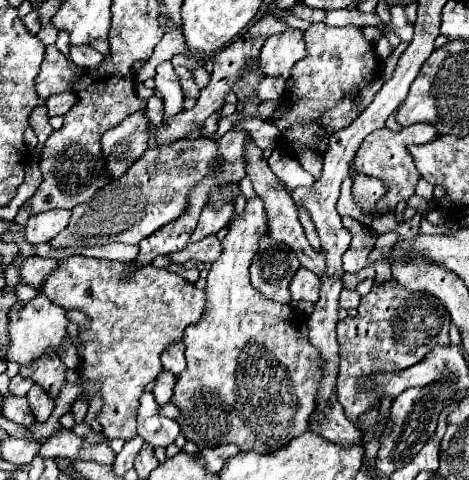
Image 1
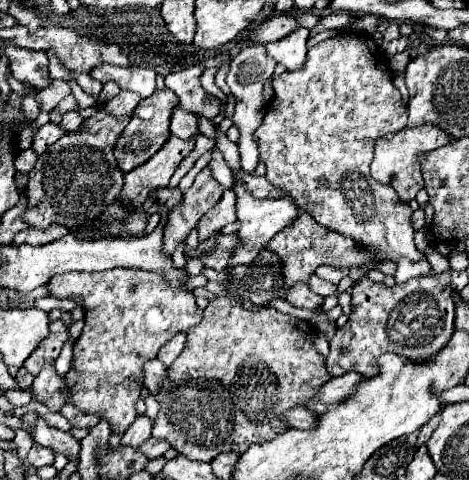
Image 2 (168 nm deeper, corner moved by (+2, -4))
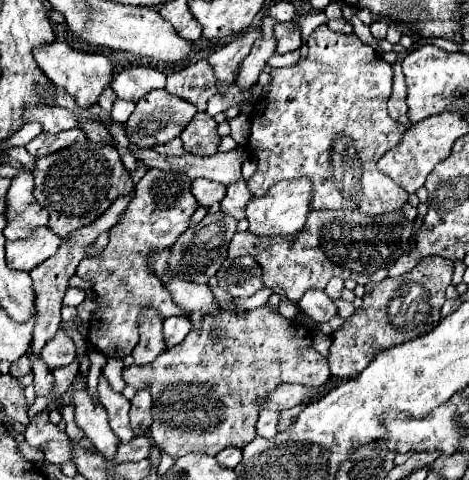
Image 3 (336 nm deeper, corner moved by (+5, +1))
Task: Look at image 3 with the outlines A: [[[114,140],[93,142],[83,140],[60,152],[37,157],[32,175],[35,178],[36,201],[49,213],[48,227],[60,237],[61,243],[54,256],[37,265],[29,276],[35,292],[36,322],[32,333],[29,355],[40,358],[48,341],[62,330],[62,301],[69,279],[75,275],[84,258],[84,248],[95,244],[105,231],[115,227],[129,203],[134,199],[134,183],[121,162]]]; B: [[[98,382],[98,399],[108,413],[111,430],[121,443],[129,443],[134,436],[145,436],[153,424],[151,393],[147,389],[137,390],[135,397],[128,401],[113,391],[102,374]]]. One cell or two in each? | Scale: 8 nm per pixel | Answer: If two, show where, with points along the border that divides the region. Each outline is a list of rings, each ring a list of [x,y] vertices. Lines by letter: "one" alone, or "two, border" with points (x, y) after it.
A: two, border (133, 191), (127, 195), (119, 196), (91, 222), (74, 229), (61, 240)
B: two, border (130, 401), (128, 410), (129, 426), (134, 435)

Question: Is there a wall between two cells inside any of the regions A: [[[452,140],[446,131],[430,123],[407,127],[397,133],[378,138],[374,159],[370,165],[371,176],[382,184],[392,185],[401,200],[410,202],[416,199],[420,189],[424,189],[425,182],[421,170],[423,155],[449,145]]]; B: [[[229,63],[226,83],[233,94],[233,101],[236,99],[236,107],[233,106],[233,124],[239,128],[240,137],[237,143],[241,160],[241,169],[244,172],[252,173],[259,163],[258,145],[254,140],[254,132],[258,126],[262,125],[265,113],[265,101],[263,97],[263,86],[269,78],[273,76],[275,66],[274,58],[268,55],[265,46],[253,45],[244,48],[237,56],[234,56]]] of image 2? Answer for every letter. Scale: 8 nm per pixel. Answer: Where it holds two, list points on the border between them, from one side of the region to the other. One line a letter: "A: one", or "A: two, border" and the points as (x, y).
A: one
B: one

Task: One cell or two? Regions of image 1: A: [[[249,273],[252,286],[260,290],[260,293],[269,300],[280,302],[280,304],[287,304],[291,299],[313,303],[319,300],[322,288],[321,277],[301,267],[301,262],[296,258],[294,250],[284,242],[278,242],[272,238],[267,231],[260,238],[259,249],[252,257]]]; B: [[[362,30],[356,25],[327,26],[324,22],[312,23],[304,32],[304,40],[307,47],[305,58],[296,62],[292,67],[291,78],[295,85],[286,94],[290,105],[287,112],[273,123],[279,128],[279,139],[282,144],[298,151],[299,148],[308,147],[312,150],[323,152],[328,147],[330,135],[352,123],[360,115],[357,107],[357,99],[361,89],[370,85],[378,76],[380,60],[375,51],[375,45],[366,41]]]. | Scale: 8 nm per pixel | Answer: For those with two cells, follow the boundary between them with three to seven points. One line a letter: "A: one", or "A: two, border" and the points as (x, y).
A: two, border (300, 266), (289, 281), (288, 288), (291, 298)
B: one

